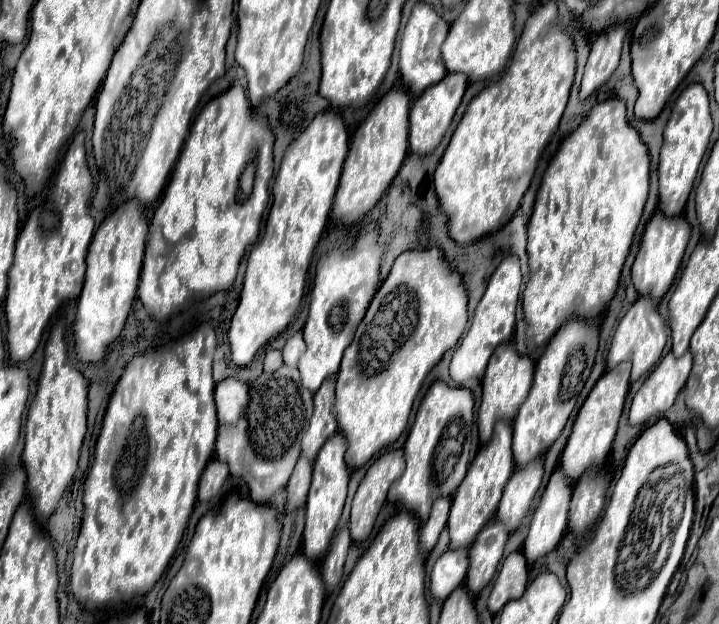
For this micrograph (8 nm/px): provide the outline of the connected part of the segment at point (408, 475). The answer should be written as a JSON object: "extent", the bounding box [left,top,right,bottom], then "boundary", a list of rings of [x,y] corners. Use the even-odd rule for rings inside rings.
{"extent":[388,381,474,523],"boundary":[[[434,381],[428,393],[424,395],[416,421],[410,429],[410,435],[404,445],[404,457],[406,457],[406,471],[404,475],[390,487],[388,499],[390,501],[400,501],[412,515],[418,517],[420,523],[424,523],[430,515],[430,507],[434,503],[432,495],[432,455],[438,445],[438,439],[442,437],[444,427],[454,421],[454,427],[460,427],[462,431],[472,427],[474,423],[474,397],[468,389],[462,387],[448,387],[444,381]]]}

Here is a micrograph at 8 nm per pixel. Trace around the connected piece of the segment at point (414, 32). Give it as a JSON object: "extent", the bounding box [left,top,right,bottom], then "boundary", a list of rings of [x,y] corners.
{"extent":[400,1,450,97],"boundary":[[[424,1],[414,5],[410,21],[402,33],[402,43],[400,43],[400,75],[414,97],[422,95],[428,87],[436,85],[446,75],[446,67],[440,57],[440,47],[448,35],[448,27],[450,25],[434,11],[432,5]]]}

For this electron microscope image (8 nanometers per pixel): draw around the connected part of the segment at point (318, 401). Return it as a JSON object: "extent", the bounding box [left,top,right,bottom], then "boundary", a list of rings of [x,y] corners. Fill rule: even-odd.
{"extent":[302,377,338,461],"boundary":[[[336,377],[326,379],[318,393],[314,395],[314,413],[310,419],[310,427],[302,437],[302,455],[308,461],[314,461],[320,447],[326,443],[330,435],[338,431],[336,415],[334,415],[334,383]]]}

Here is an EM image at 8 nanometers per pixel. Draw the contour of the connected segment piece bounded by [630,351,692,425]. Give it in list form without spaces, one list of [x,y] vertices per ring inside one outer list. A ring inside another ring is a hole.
[[[686,351],[682,357],[674,357],[668,353],[656,369],[648,375],[640,391],[636,393],[632,407],[630,407],[630,425],[646,423],[652,415],[660,415],[668,411],[680,393],[680,389],[686,385],[688,379],[688,361],[692,369],[692,353]]]

